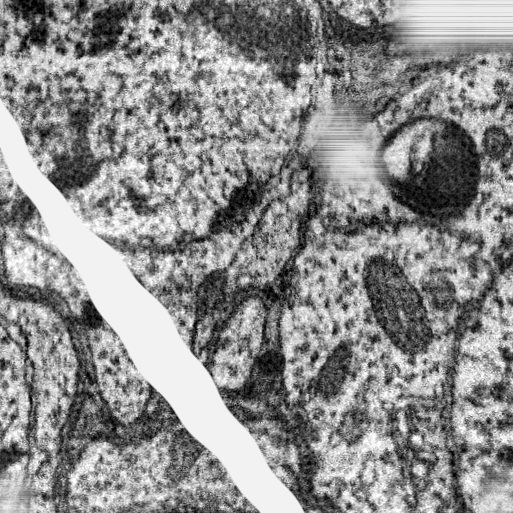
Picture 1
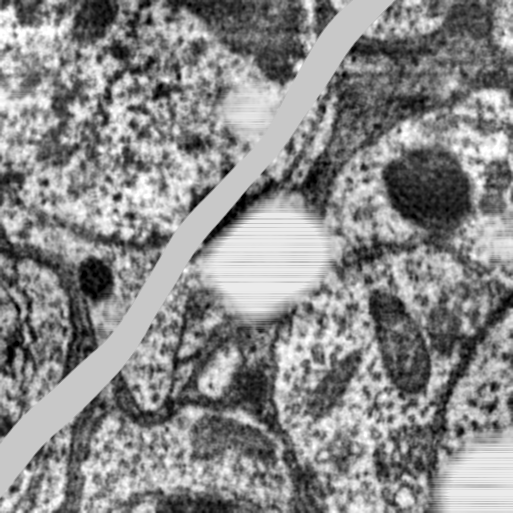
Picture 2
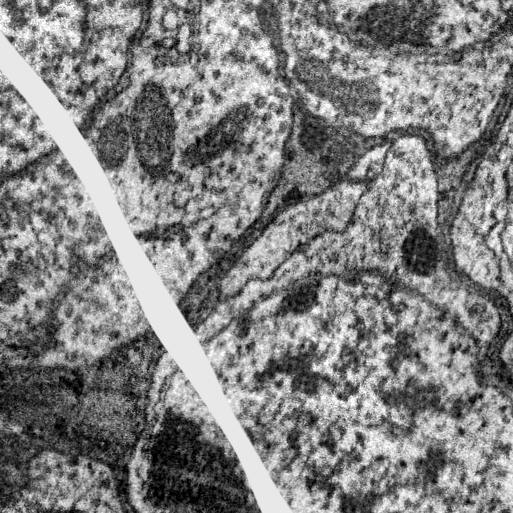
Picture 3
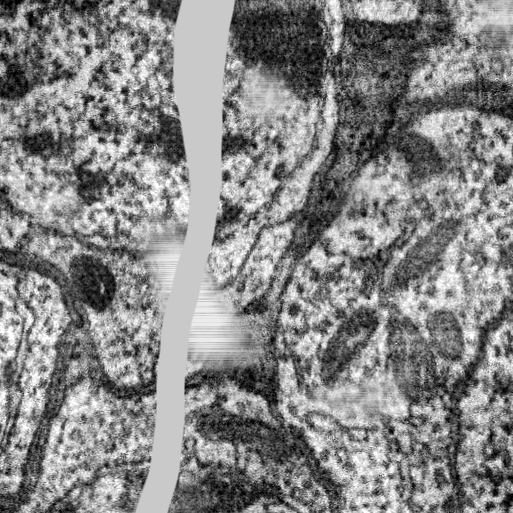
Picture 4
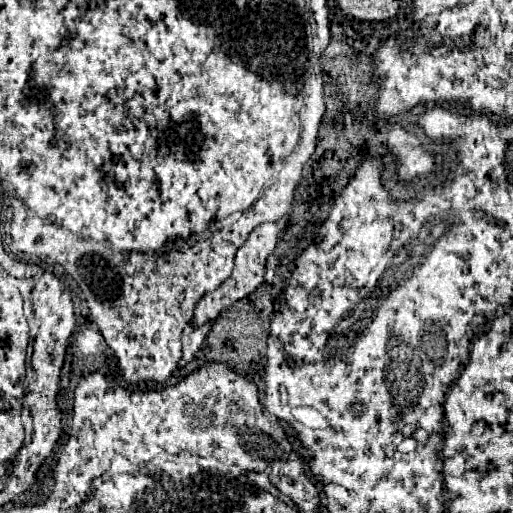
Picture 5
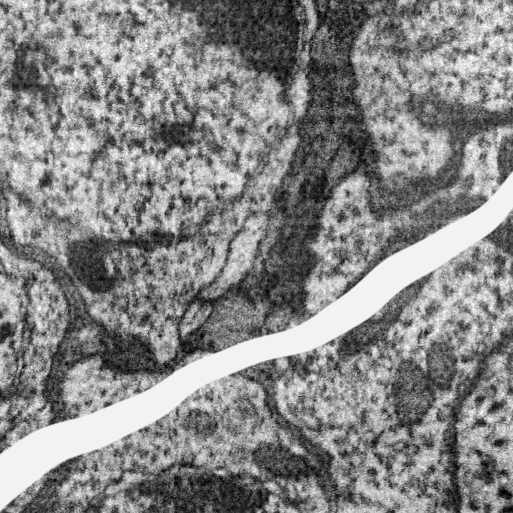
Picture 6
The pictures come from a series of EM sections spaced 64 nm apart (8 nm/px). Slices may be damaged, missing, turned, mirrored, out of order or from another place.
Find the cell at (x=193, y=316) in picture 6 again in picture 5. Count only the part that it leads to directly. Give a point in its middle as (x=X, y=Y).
(x=193, y=337)

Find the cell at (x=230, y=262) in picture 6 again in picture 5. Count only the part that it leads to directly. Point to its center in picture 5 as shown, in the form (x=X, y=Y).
(x=251, y=259)

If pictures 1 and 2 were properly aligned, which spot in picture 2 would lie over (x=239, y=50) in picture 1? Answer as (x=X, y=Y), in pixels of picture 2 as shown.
(x=224, y=41)

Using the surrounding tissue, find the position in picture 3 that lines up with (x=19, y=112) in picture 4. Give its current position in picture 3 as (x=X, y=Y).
(x=438, y=440)

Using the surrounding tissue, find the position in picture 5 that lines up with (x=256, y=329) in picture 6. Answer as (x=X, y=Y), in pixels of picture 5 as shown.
(x=262, y=339)

